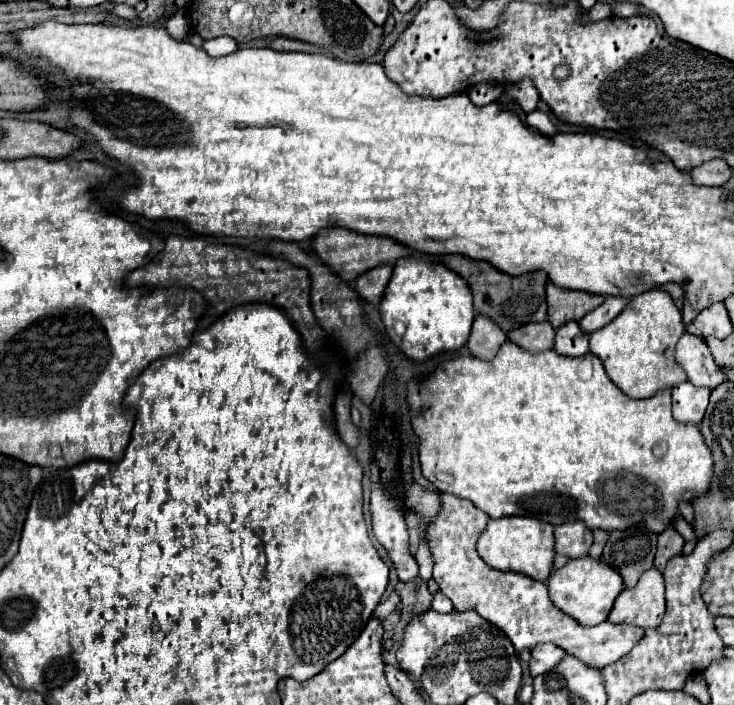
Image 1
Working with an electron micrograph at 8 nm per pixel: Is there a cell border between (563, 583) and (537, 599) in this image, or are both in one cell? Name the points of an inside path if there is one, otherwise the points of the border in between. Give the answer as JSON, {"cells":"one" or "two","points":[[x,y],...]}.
{"cells":"two","points":[[546,582],[551,601],[563,613],[572,617],[583,627],[594,627],[608,620]]}

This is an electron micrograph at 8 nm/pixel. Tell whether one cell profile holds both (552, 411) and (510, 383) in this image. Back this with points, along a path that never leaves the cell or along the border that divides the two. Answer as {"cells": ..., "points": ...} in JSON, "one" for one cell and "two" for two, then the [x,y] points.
{"cells":"one","points":[[554,407],[532,403],[528,379]]}

